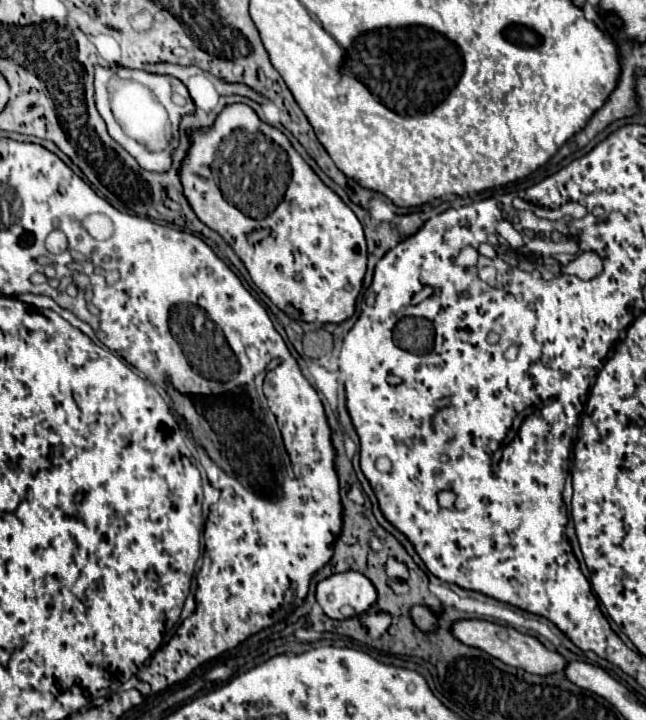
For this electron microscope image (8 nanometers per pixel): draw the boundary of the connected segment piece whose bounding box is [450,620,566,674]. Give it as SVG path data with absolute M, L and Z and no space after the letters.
M456 620L450 630L452 630L452 636L456 640L460 640L462 644L478 648L478 650L502 660L508 666L522 668L522 670L532 672L532 674L562 672L564 666L566 666L566 660L560 654L556 654L552 650L546 650L540 644L538 638L522 634L522 632L510 628L510 626L500 626L500 624L494 624L494 622L488 622L488 620Z

